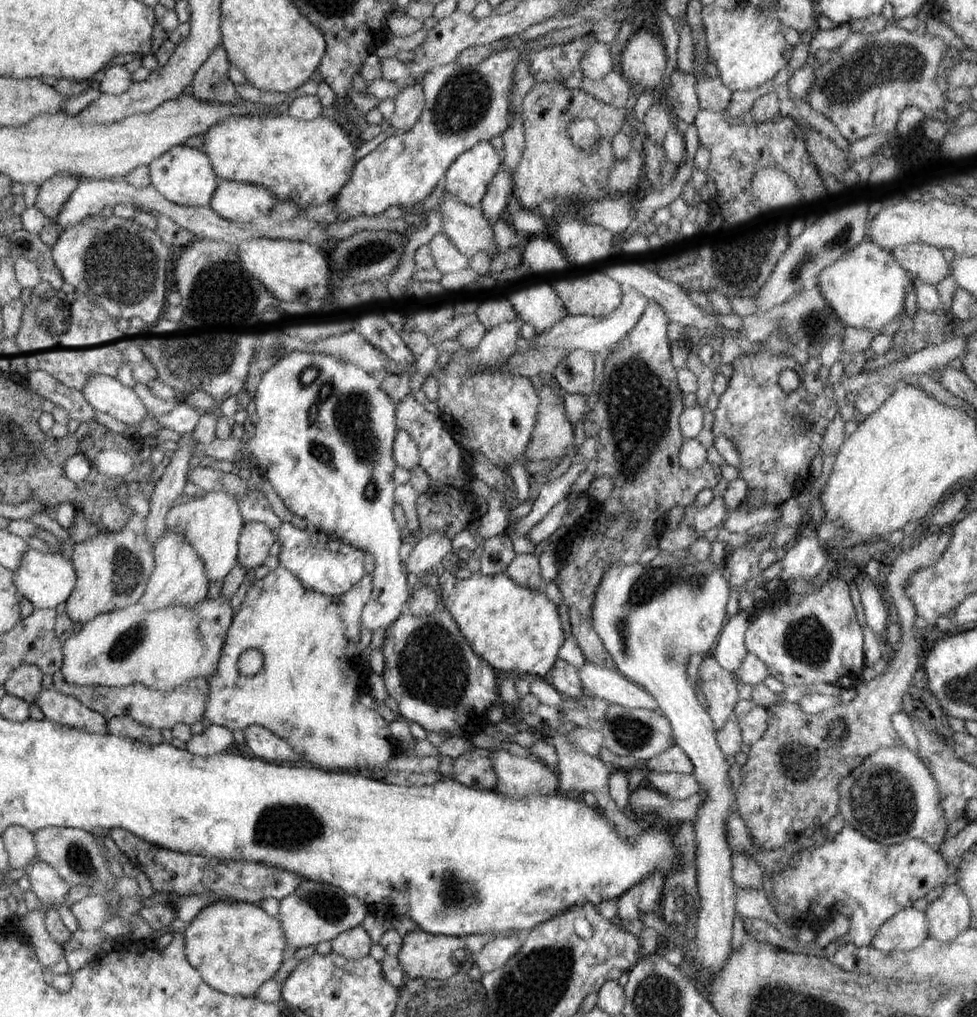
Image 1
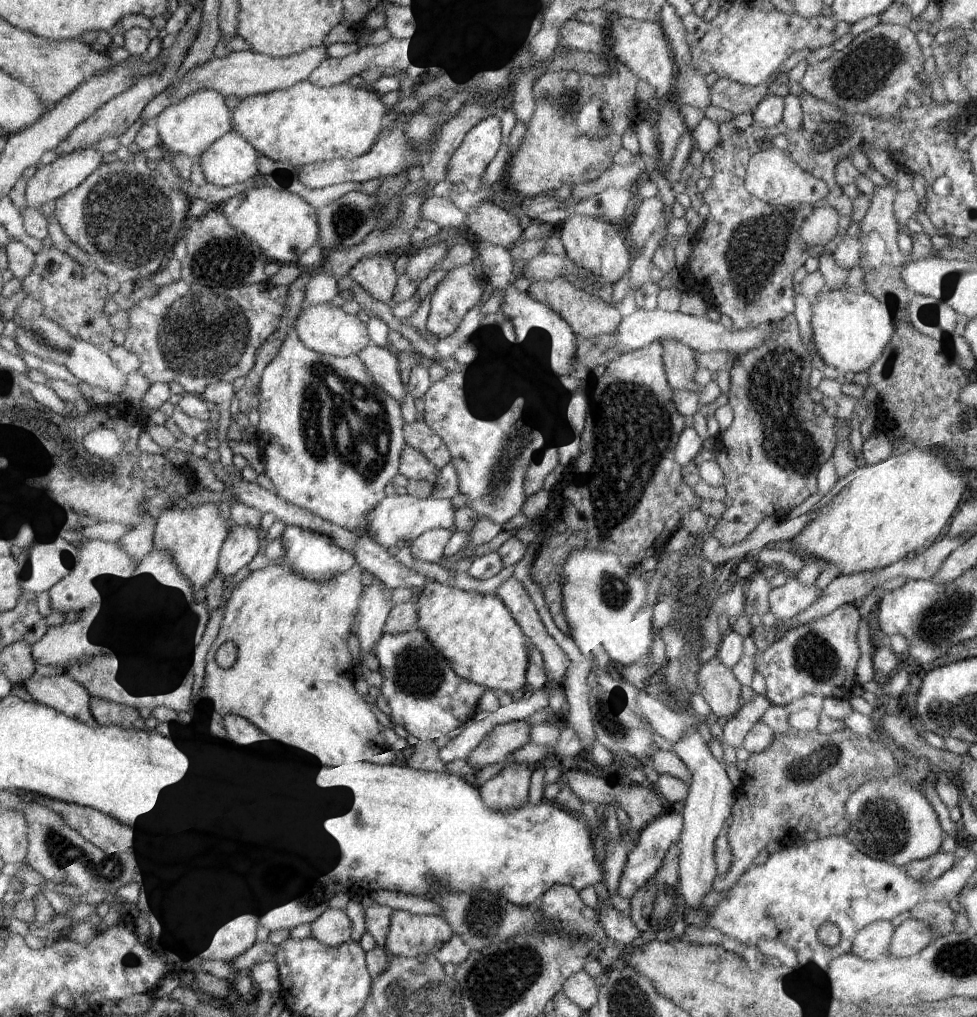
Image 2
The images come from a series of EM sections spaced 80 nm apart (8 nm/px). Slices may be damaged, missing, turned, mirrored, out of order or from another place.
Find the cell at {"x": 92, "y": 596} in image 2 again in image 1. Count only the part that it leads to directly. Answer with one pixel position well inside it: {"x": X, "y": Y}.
{"x": 114, "y": 569}

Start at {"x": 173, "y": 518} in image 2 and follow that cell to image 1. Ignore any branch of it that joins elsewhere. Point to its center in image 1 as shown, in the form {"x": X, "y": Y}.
{"x": 213, "y": 523}

